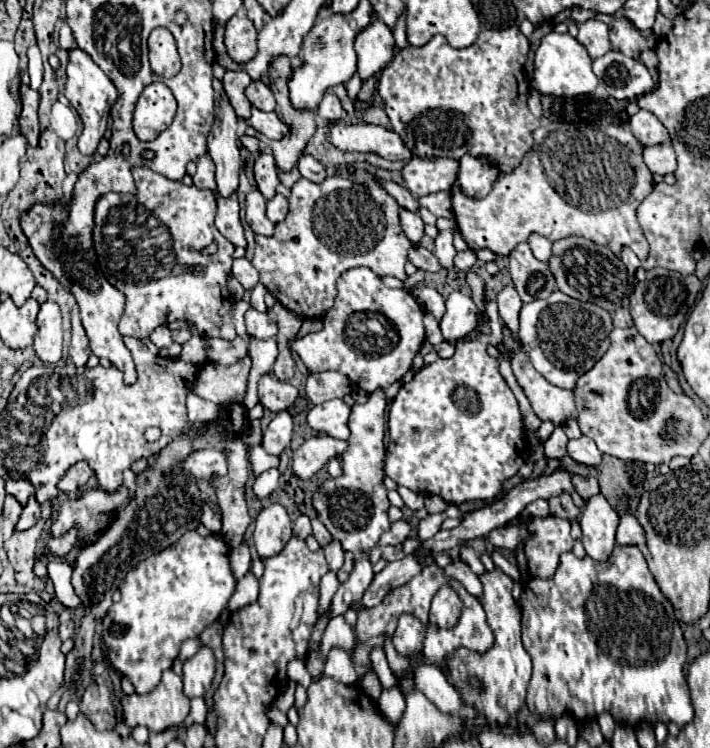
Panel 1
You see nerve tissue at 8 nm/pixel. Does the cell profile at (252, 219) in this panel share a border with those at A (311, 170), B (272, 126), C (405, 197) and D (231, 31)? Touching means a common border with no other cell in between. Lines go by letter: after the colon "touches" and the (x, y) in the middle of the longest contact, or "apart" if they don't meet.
A: apart
B: apart
C: apart
D: apart

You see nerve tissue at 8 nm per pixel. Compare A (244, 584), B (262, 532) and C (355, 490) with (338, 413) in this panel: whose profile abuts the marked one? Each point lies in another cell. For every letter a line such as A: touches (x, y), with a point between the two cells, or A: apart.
A: apart
B: apart
C: touches (347, 424)

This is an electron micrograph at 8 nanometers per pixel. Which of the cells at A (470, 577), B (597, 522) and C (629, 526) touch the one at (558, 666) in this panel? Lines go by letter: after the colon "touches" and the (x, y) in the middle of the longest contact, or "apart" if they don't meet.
A: apart
B: touches (599, 561)
C: touches (632, 545)

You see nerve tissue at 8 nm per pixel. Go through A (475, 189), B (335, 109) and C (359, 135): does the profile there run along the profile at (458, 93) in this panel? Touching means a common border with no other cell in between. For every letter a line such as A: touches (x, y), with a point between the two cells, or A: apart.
A: touches (483, 160)
B: apart
C: touches (402, 141)

